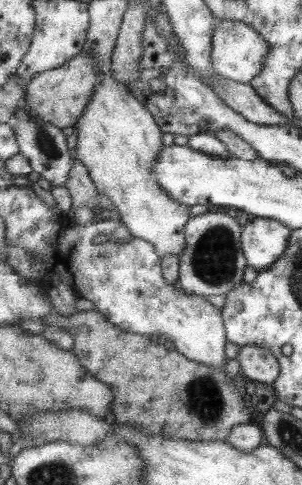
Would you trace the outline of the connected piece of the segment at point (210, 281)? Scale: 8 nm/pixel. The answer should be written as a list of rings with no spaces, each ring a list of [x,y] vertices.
[[[206,212],[191,218],[186,226],[186,248],[180,262],[178,287],[198,296],[227,296],[244,280],[248,262],[242,252],[243,227],[236,218],[220,212]]]

